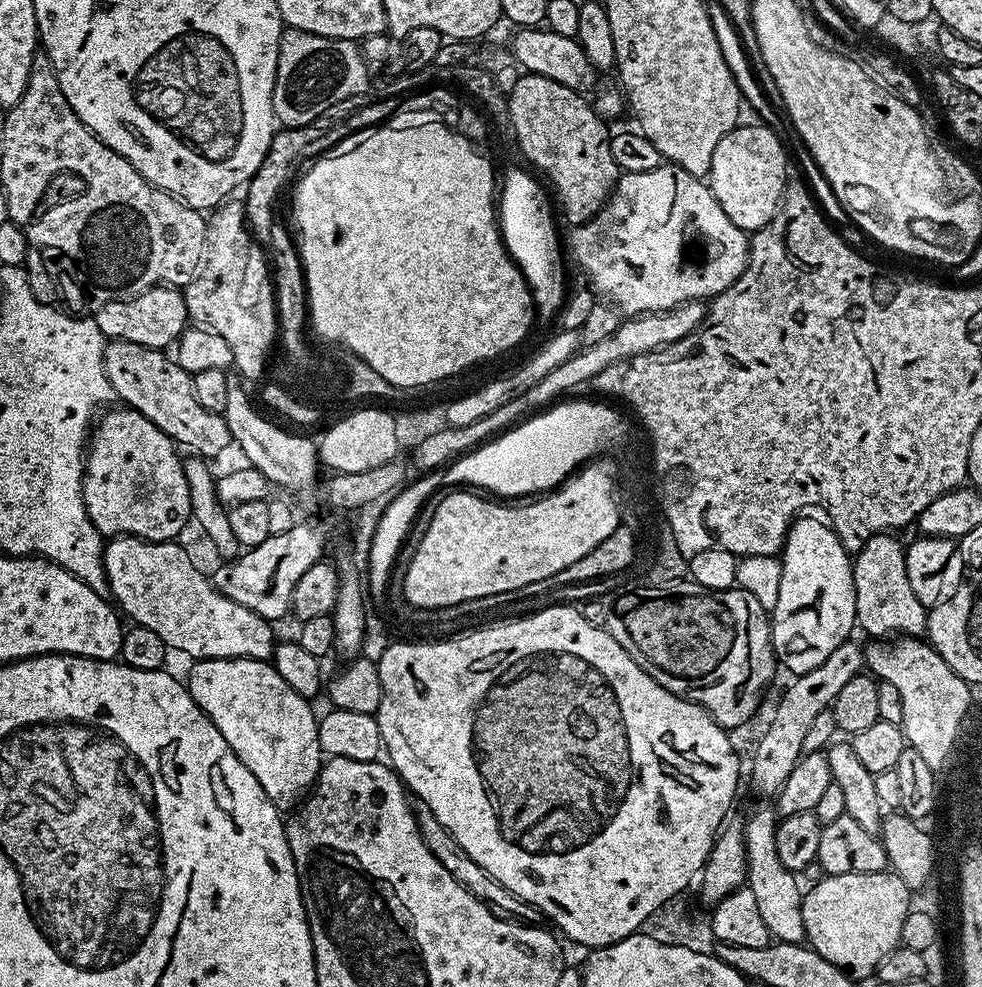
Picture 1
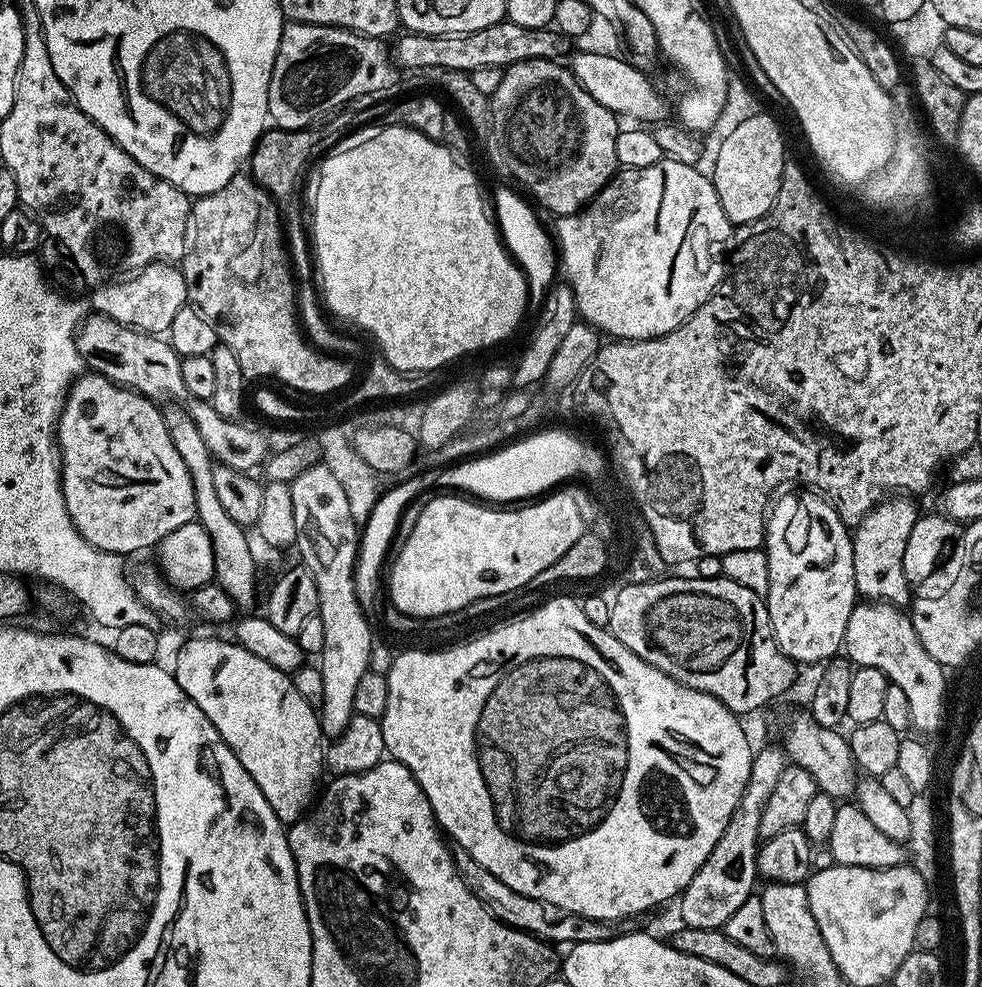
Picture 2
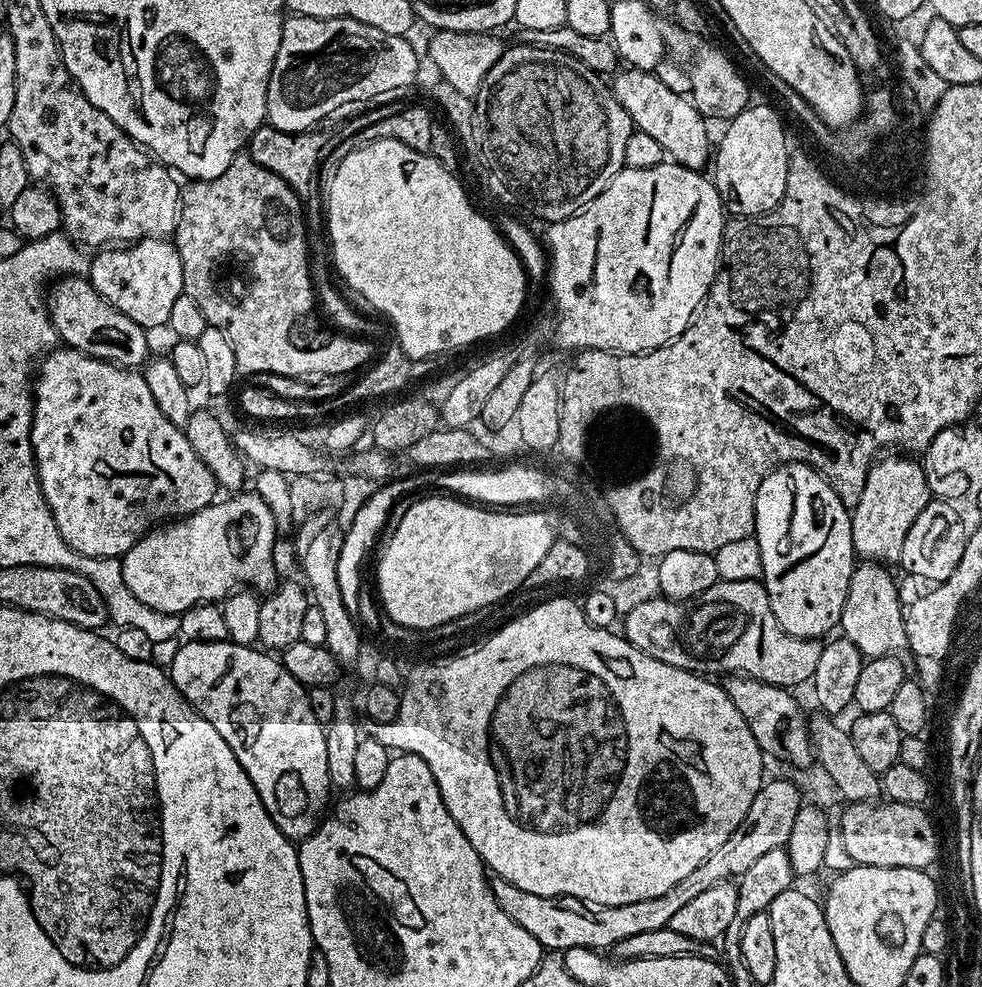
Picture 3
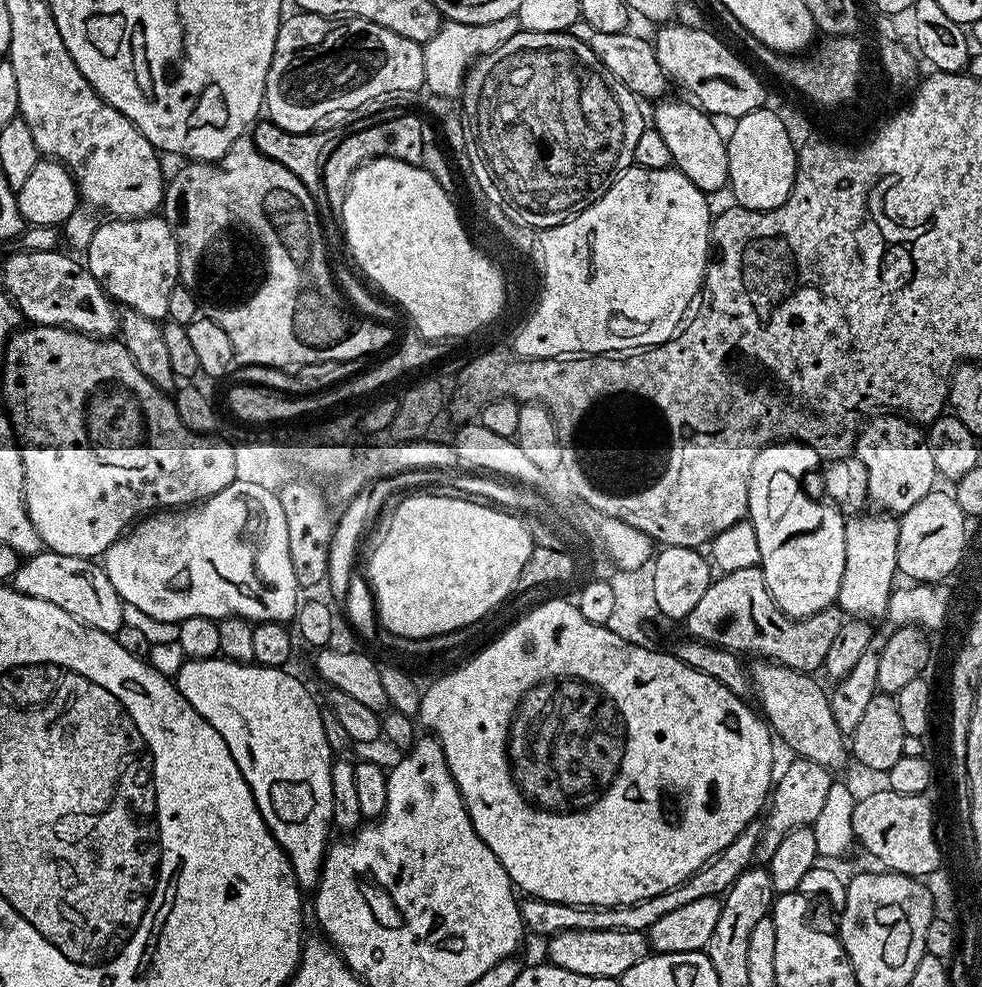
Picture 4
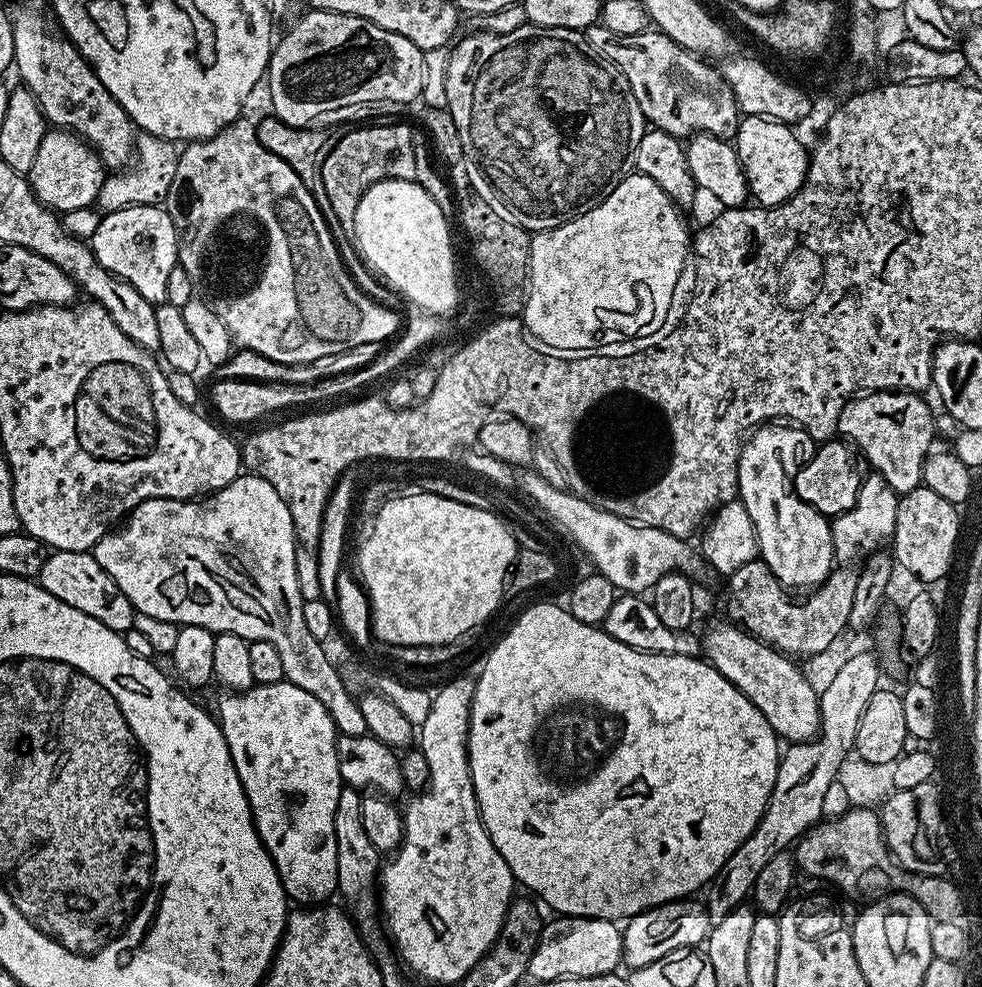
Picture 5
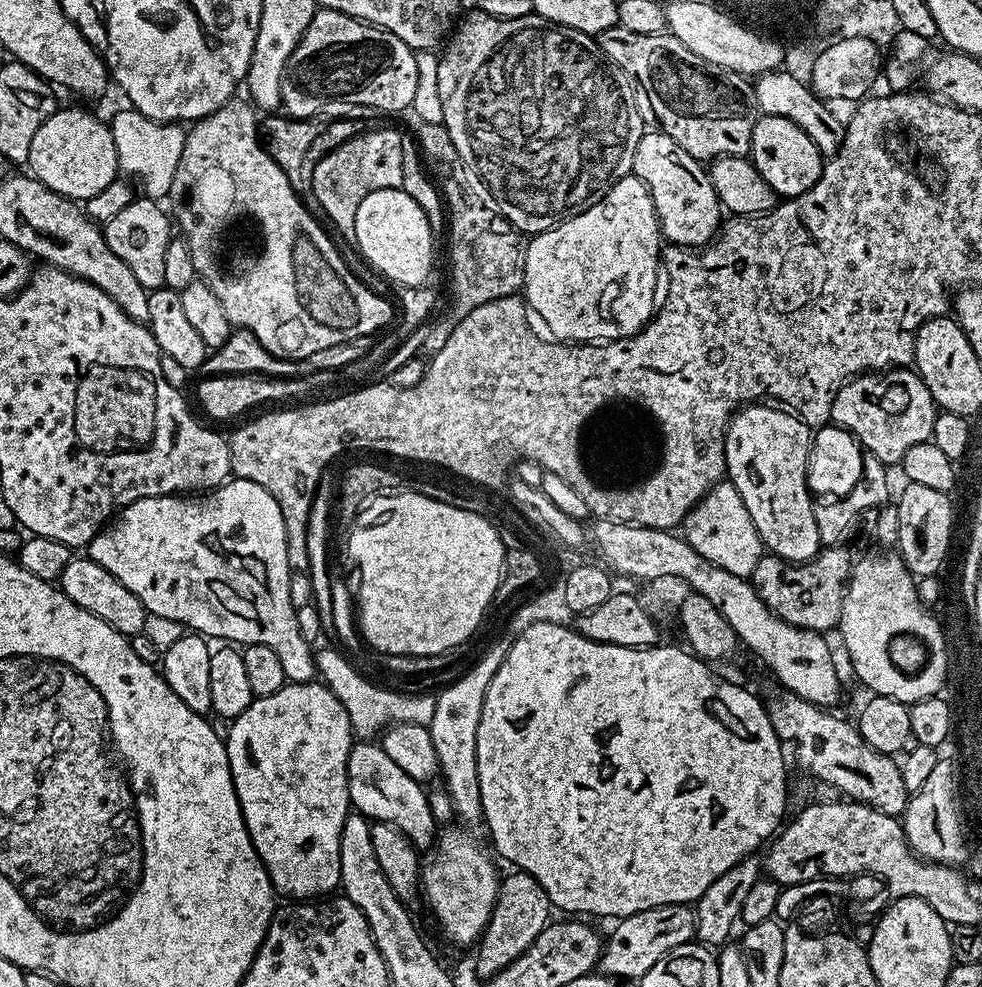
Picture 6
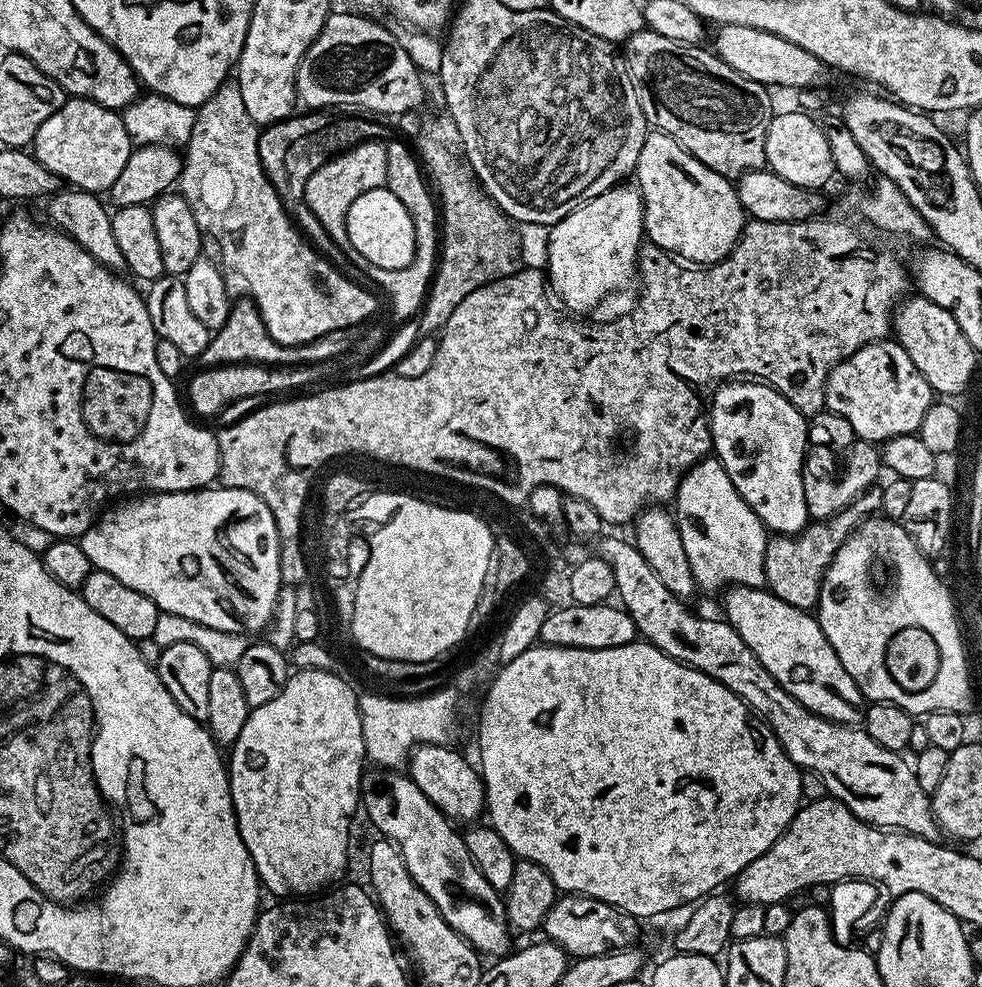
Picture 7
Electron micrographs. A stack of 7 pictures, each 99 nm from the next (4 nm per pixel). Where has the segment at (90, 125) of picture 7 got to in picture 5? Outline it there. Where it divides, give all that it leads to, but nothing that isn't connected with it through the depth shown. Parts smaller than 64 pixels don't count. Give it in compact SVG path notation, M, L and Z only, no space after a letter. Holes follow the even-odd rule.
M48 130L42 138L42 146L38 146L38 154L34 154L34 166L30 166L26 179L45 208L63 214L89 207L104 185L106 172L99 156L75 132Z

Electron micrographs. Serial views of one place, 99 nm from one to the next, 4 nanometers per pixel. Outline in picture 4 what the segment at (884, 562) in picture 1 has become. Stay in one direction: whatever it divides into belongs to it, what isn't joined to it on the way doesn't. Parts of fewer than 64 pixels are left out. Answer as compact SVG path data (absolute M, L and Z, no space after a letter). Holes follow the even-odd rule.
M877 414L861 427L859 436L856 437L854 454L866 466L866 478L868 479L868 499L874 505L877 504L879 511L884 514L903 514L910 510L926 494L930 494L936 487L938 473L931 454L931 447L928 445L925 433L921 425L909 422L899 414Z

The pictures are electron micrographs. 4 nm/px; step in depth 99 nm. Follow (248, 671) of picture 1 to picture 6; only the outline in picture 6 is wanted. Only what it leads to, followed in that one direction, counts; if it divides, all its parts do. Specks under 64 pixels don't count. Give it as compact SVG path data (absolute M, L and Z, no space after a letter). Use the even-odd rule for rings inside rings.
M309 682L307 684L285 683L283 688L278 689L269 696L257 696L252 704L242 714L231 721L232 728L226 732L226 747L228 749L228 761L232 771L232 781L236 787L236 797L240 803L240 809L244 815L244 821L248 827L250 838L254 842L254 850L258 858L268 871L268 877L273 888L281 897L287 898L292 902L307 902L317 898L327 897L335 893L340 888L340 863L338 862L338 838L342 834L342 826L346 822L350 811L350 801L348 799L348 759L350 750L354 743L354 733L352 723L338 698L328 689L323 682Z

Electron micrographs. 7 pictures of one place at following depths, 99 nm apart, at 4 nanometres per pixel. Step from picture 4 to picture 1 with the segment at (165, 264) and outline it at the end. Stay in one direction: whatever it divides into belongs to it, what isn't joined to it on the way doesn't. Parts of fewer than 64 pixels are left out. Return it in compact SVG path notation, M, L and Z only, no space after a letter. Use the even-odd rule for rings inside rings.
M157 286L129 300L101 304L94 319L108 340L138 342L138 346L161 350L171 349L190 324L183 291L176 286Z

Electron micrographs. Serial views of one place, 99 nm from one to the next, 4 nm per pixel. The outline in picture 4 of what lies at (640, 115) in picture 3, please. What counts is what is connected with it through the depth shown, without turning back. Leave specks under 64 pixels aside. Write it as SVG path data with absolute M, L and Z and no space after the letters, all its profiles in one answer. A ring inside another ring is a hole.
M667 100L660 102L665 104L657 106L650 120L656 132L662 134L666 150L672 155L672 164L706 194L713 194L720 187L723 189L728 183L728 146L722 132L720 136L716 129L717 121L695 103Z

